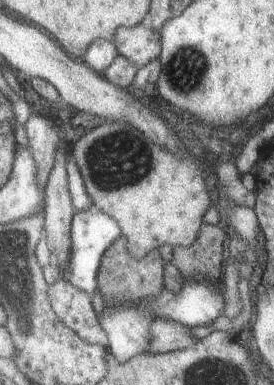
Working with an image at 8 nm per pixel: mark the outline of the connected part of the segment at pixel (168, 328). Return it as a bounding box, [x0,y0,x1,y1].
[152,320,200,356]

